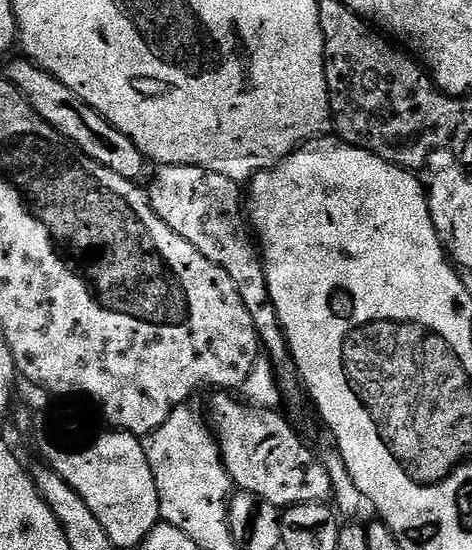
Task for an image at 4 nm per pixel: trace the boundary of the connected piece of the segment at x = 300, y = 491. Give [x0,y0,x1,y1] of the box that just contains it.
[209,392,332,508]

